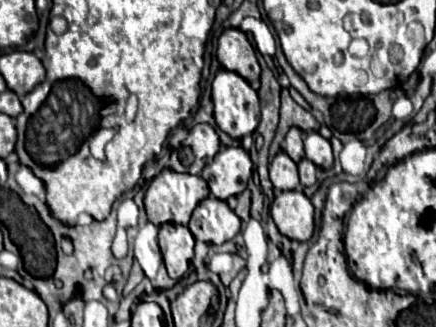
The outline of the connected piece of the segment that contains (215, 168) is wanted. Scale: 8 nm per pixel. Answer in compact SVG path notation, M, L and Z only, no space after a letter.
M221 148L215 154L213 162L207 164L201 172L209 190L215 198L227 200L229 196L237 196L247 188L247 182L253 174L253 164L249 154L243 148Z

